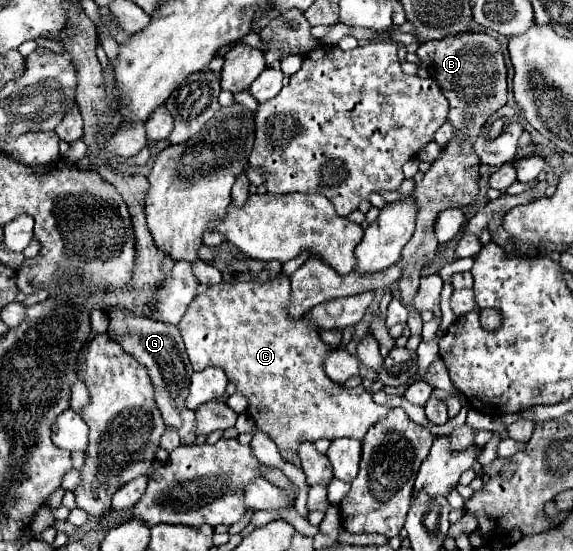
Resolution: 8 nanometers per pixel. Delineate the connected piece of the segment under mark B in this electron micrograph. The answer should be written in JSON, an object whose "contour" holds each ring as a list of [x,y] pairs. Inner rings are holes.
{"contour":[[[462,33],[462,35],[448,35],[440,41],[426,41],[420,43],[416,55],[420,59],[420,65],[434,77],[434,81],[440,85],[442,93],[446,95],[450,103],[448,121],[454,127],[454,135],[450,143],[444,147],[438,161],[432,163],[432,167],[426,171],[420,185],[416,185],[416,205],[418,205],[418,217],[416,217],[416,231],[412,239],[406,243],[402,251],[404,259],[404,273],[398,281],[398,291],[402,295],[404,305],[414,309],[412,299],[418,291],[420,271],[428,265],[428,259],[434,257],[438,241],[434,235],[434,223],[440,211],[452,209],[452,207],[464,207],[474,203],[478,195],[478,165],[480,159],[474,153],[474,141],[484,127],[484,123],[490,119],[492,113],[496,113],[502,105],[506,105],[508,99],[508,87],[506,87],[506,63],[500,51],[500,43],[486,35],[486,33]]]}

